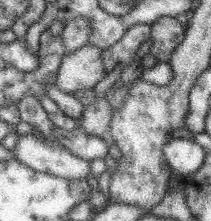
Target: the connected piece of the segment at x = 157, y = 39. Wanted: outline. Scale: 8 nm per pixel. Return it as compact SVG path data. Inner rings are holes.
M163 16L151 25L151 47L149 52L158 62L170 62L173 51L185 38L186 28L178 16Z

